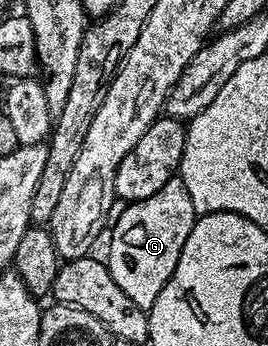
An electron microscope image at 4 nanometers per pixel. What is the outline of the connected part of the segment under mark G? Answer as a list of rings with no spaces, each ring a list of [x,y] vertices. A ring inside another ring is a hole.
[[[178,178],[165,182],[157,194],[149,194],[149,198],[128,203],[124,208],[127,209],[115,220],[105,263],[113,274],[113,282],[117,282],[137,306],[150,310],[165,282],[169,282],[177,258],[181,258],[185,238],[189,238],[193,230],[197,213],[189,199],[189,190],[185,190],[183,181]]]

